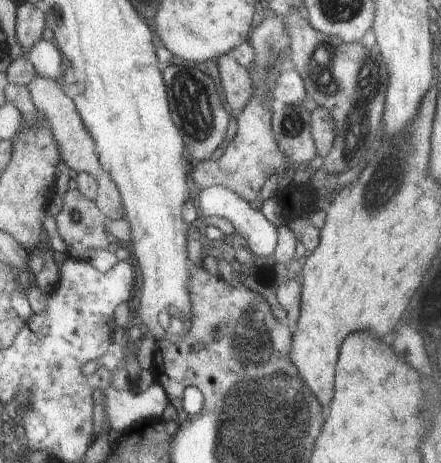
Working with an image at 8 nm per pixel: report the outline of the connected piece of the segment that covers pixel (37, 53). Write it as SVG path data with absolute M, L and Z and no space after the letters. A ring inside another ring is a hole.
M42 39L32 46L32 50L26 56L32 62L36 73L44 78L60 80L65 74L62 64L64 58L54 42Z

